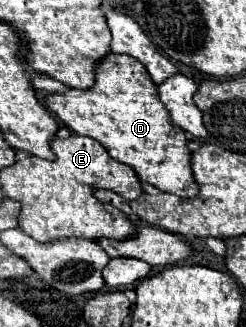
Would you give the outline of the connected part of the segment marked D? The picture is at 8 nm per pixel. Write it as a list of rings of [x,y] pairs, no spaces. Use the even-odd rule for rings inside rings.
[[[110,52],[102,60],[98,60],[94,74],[96,74],[96,82],[92,88],[88,88],[88,90],[70,88],[62,94],[60,92],[48,94],[44,98],[44,106],[76,134],[98,140],[114,160],[128,164],[142,182],[148,182],[148,184],[156,186],[158,190],[176,194],[180,198],[194,198],[198,194],[198,186],[194,182],[192,168],[190,168],[190,150],[184,146],[188,136],[184,134],[182,128],[172,124],[170,114],[164,110],[162,102],[158,100],[156,84],[150,80],[146,68],[136,58]]]

